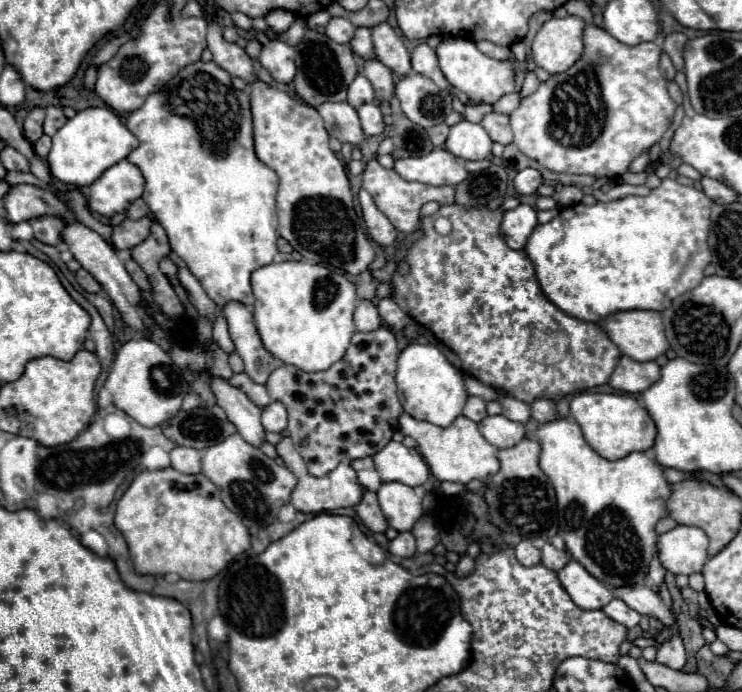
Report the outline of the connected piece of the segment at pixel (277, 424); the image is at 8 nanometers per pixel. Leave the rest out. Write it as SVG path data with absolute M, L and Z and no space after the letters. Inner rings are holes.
M272 402L262 410L262 424L268 432L284 432L288 420L286 420L286 408L282 402Z

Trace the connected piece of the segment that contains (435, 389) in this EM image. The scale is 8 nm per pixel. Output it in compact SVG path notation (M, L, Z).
M412 342L400 352L396 384L404 412L414 416L416 420L426 420L436 426L450 426L454 418L462 414L462 408L468 400L464 374L454 368L448 358L432 344Z

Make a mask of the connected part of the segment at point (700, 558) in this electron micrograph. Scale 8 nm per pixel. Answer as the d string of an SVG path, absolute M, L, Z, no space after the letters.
M676 526L658 540L662 566L672 574L702 572L708 560L708 536L694 526Z

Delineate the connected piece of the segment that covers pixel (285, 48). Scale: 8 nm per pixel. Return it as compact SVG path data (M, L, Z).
M272 40L266 46L262 46L262 54L260 54L260 64L270 72L270 76L276 82L292 82L296 66L294 66L294 54L296 50L292 46L288 46L286 42L280 40Z

